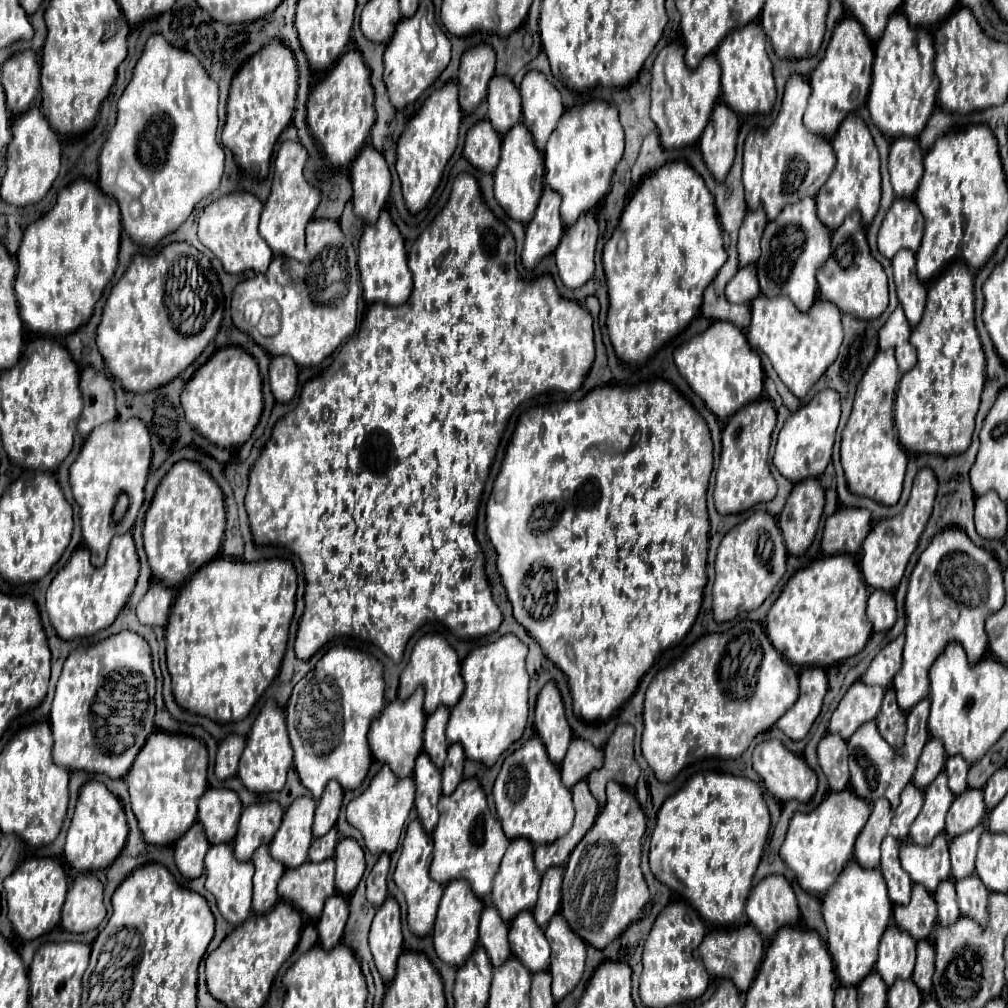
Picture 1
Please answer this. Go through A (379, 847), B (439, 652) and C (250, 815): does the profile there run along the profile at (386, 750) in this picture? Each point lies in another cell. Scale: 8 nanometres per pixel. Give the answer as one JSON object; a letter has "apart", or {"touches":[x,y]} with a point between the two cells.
{"A":{"touches":[395,773]},"B":{"touches":[413,693]},"C":"apart"}

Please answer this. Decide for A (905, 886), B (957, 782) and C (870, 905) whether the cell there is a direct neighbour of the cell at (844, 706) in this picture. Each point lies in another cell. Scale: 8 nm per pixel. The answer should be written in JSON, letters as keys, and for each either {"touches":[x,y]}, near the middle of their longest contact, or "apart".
{"A":"apart","B":"apart","C":"apart"}

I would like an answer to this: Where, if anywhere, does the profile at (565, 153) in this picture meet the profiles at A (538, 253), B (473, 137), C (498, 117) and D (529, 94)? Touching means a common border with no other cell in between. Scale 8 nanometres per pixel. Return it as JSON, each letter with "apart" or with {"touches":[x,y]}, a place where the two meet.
{"A":{"touches":[560,203]},"B":"apart","C":"apart","D":{"touches":[553,129]}}

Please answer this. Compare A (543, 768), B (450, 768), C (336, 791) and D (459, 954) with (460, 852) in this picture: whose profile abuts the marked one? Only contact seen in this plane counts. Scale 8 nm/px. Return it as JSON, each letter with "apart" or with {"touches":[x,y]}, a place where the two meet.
{"A":{"touches":[502,829]},"B":{"touches":[454,790]},"C":"apart","D":{"touches":[469,884]}}

